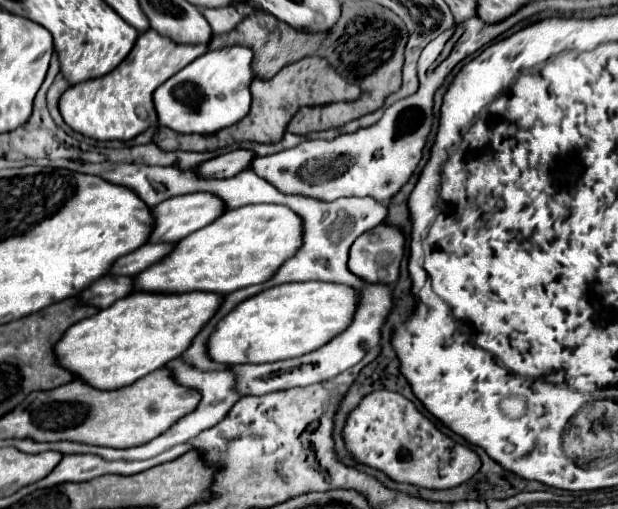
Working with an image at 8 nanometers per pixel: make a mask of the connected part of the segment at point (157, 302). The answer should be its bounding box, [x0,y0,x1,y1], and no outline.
[54,292,222,388]

